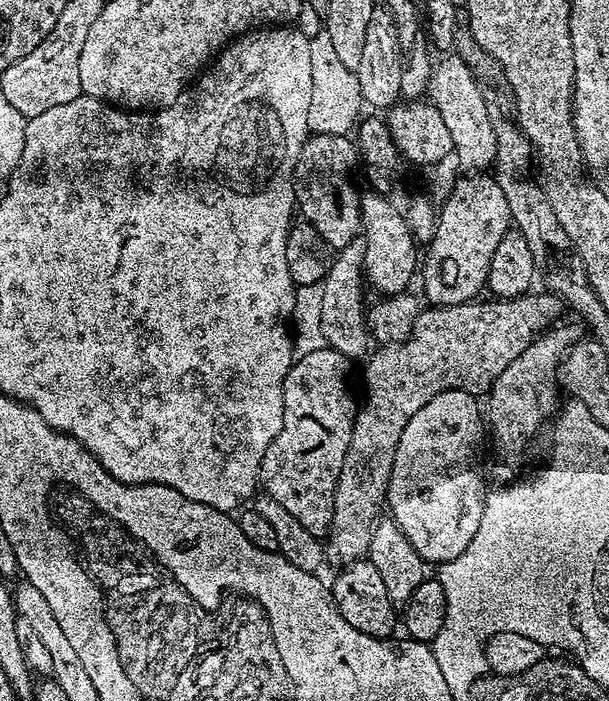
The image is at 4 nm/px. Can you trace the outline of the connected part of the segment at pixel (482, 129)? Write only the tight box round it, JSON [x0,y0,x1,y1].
[430,56,497,174]

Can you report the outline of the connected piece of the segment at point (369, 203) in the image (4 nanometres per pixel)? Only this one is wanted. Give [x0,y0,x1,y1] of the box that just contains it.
[360,190,418,296]

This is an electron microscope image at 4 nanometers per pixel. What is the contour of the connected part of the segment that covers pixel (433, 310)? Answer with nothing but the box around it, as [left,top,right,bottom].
[323,290,562,566]

